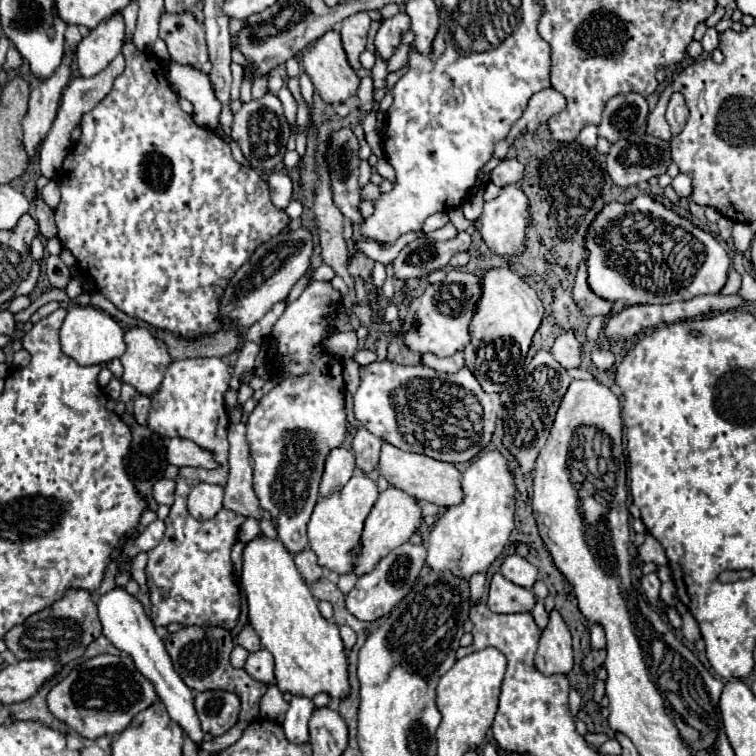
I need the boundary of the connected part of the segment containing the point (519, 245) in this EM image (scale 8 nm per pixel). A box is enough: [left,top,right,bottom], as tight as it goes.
[480,184,530,256]

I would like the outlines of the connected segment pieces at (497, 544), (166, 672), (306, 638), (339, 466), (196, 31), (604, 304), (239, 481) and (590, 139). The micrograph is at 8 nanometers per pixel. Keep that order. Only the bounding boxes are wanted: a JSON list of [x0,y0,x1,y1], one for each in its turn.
[[426,452,514,580],[98,586,204,744],[240,536,348,698],[320,446,356,496],[160,12,208,66],[574,262,612,318],[224,422,262,518],[578,124,598,148]]

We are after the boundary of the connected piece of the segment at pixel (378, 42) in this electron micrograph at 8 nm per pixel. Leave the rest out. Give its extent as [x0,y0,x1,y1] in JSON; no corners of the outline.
[374,12,410,60]

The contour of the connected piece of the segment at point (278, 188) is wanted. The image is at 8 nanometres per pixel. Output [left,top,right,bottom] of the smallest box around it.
[268,172,292,210]

